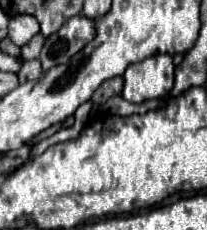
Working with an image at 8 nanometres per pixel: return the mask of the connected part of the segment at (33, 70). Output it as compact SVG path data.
M33 59L31 63L23 63L21 71L19 71L19 83L27 83L27 81L35 81L41 77L41 63L37 59Z

